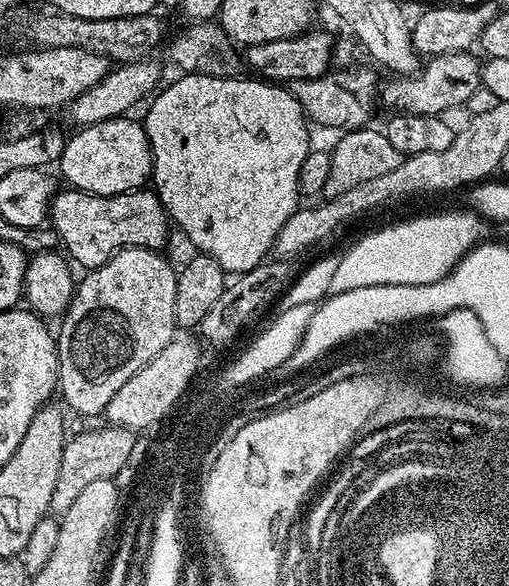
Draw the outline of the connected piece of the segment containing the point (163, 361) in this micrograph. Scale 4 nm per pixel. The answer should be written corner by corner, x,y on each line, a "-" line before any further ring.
180,333
173,337
166,349
162,349
158,357
154,357
154,361
142,365
142,369
138,369
138,373
134,373
134,377
130,377
130,381
126,381
126,385
122,385
122,389
118,389
114,397
110,397
110,405
106,405
102,415
103,418
108,418
105,420
111,426
141,433
147,427
162,422
171,413
172,406
183,397
184,390
191,385
192,378
200,367
201,344
196,344
188,335
191,334

